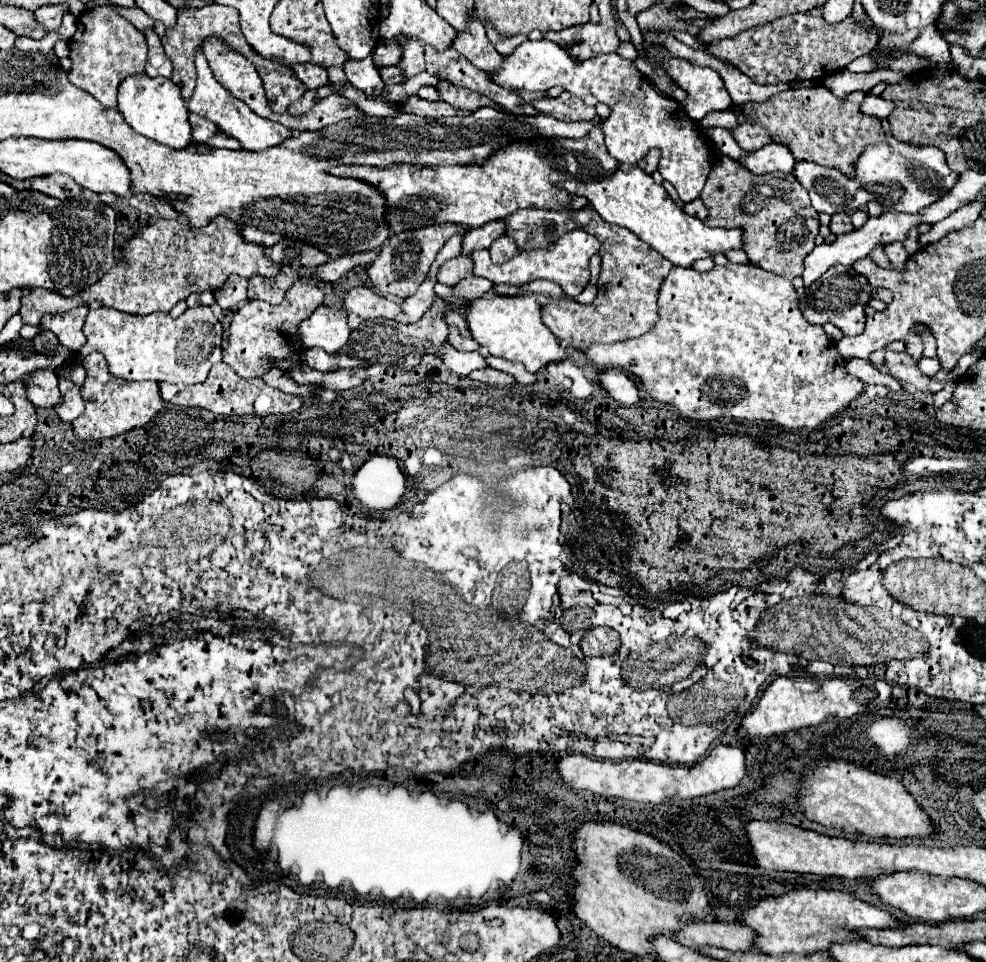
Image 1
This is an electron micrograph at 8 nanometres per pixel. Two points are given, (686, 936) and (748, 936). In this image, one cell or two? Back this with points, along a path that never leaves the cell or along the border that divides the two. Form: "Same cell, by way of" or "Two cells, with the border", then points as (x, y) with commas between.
Same cell, by way of (717, 930)

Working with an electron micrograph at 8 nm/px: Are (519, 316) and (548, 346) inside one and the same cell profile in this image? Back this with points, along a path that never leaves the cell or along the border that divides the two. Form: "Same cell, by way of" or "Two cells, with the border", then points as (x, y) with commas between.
Same cell, by way of (531, 336)

